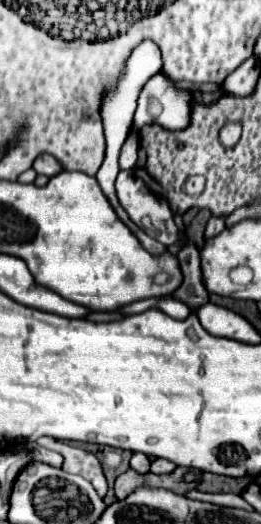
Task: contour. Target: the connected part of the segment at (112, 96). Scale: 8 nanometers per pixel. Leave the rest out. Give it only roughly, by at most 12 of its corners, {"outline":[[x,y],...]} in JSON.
{"outline":[[141,42],[101,96],[107,158],[95,178],[123,222],[117,158],[137,100],[161,70],[159,46]]}

